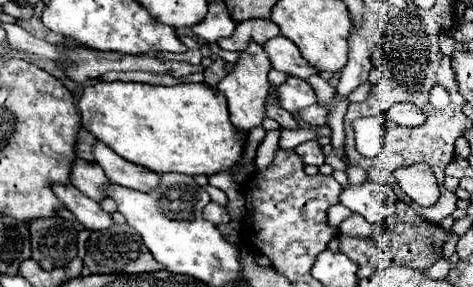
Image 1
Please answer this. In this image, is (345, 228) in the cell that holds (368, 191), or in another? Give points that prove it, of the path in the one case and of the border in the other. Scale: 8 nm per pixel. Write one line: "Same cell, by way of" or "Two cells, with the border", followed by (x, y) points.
Two cells, with the border (352, 213), (360, 214), (361, 216), (363, 216), (363, 218), (365, 218), (365, 220), (368, 220), (371, 224), (378, 225), (380, 227)

